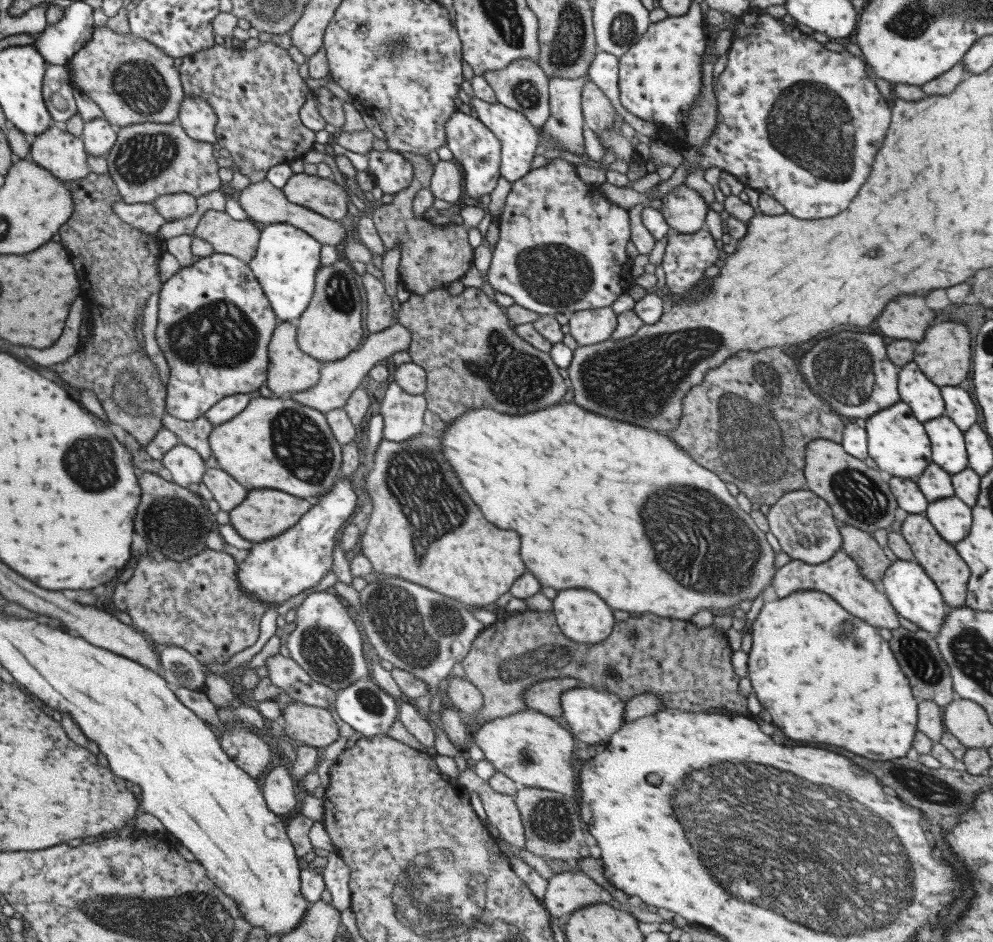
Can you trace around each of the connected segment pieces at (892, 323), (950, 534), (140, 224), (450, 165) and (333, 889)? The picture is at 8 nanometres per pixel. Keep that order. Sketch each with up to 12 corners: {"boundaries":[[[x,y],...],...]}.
{"boundaries":[[[921,296],[887,302],[883,337],[919,342],[935,314]],[[955,495],[925,516],[947,544],[970,532],[970,508]],[[151,203],[112,204],[129,226],[153,235],[166,220]],[[438,161],[427,189],[434,198],[461,198],[461,172],[453,161]],[[329,852],[324,887],[338,910],[350,906],[348,866]]]}

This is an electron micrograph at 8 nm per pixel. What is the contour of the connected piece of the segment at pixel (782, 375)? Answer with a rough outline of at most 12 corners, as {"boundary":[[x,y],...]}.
{"boundary":[[779,348],[739,352],[671,440],[751,503],[844,424]]}

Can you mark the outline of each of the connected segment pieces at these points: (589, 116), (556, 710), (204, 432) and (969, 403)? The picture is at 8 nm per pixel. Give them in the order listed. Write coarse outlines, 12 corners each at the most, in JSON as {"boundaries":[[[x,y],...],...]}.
{"boundaries":[[[589,80],[583,82],[580,110],[594,133],[612,127],[615,110]],[[570,677],[529,684],[519,698],[548,717],[562,716],[560,696],[585,686]],[[166,412],[162,428],[205,461],[212,424],[200,416],[182,421]],[[940,387],[943,416],[965,432],[977,408],[964,387]]]}

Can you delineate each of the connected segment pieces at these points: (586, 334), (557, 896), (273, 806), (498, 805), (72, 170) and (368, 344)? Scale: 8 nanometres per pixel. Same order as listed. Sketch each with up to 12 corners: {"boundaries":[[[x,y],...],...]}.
{"boundaries":[[[609,306],[573,312],[569,334],[578,346],[609,339],[616,314]],[[579,870],[547,879],[542,902],[552,917],[619,902]],[[273,766],[261,790],[279,816],[297,808],[296,782],[289,767]],[[465,767],[457,782],[476,792],[498,838],[524,848],[524,830],[512,795],[495,792]],[[56,123],[31,160],[63,184],[91,174],[81,138]],[[396,322],[325,363],[291,399],[322,413],[342,408],[369,370],[410,345]]]}

